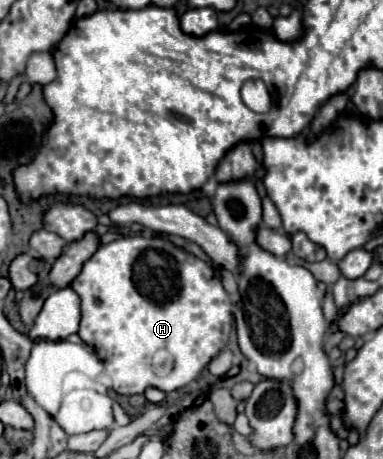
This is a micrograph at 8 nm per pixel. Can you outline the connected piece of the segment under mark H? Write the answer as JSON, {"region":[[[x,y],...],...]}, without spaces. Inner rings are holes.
{"region":[[[118,237],[100,245],[82,265],[82,271],[70,287],[80,295],[82,319],[78,335],[96,351],[104,365],[104,375],[118,395],[144,393],[148,387],[156,387],[164,393],[182,389],[220,353],[232,331],[232,305],[220,283],[220,273],[160,237]]]}

